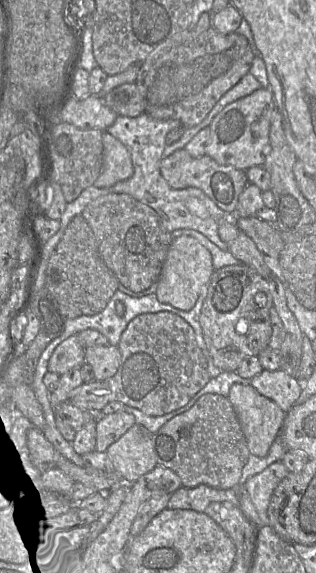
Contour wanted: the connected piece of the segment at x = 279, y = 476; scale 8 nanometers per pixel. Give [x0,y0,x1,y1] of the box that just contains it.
[245,460,289,530]

